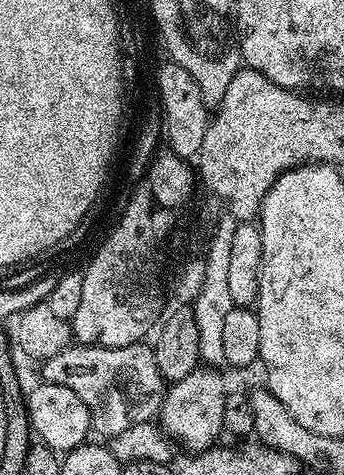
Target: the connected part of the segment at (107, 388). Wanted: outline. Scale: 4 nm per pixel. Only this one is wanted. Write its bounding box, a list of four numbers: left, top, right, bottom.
[40,341,164,440]

